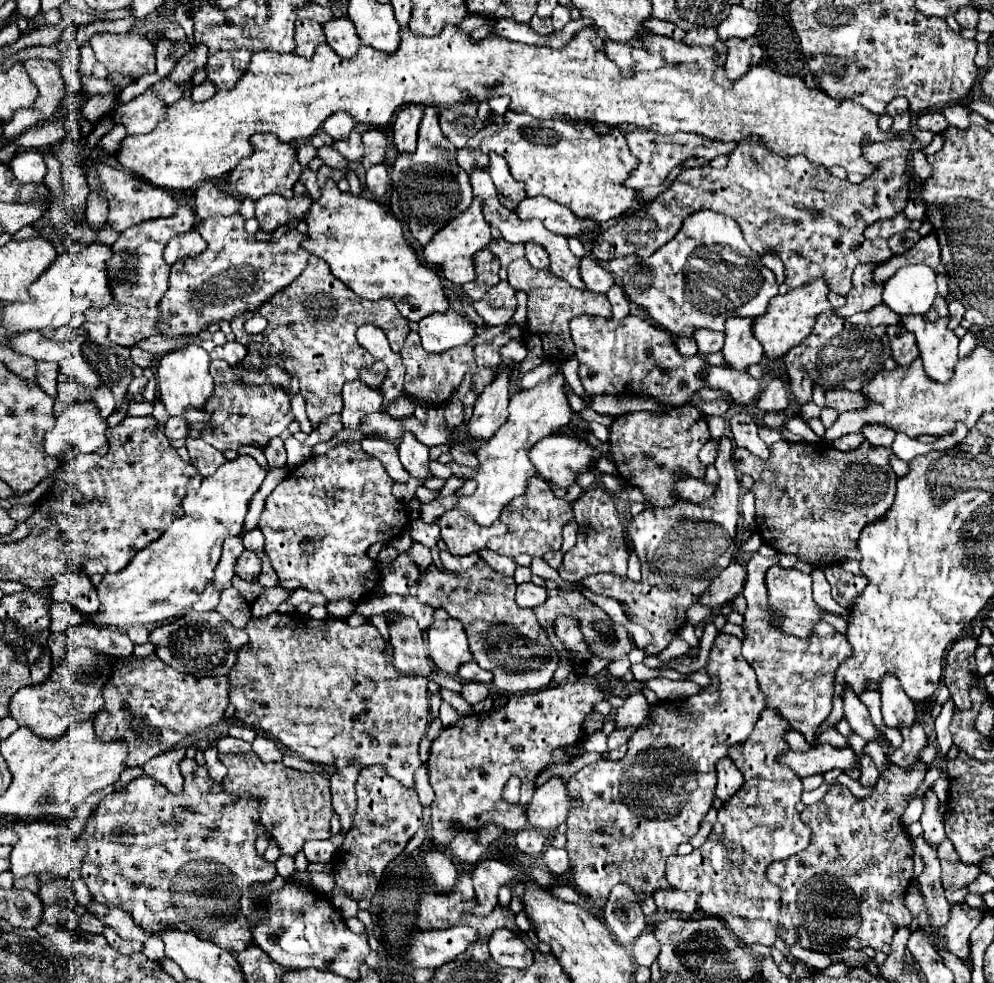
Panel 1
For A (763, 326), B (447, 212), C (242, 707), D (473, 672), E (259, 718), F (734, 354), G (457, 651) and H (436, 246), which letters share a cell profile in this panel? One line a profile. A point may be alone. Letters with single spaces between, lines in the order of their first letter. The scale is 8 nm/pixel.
A
B
C E
D
F
G
H

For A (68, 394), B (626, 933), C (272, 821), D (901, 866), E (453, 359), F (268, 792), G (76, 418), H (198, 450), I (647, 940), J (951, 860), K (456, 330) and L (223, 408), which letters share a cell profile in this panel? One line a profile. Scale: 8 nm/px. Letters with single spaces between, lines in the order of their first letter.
A
B
C F
D
E
G
H
I
J
K
L

